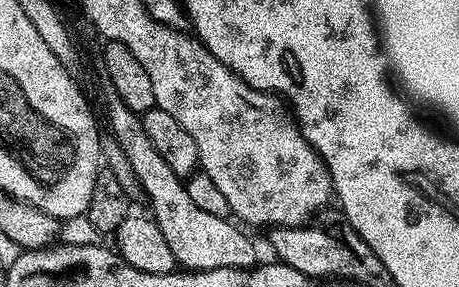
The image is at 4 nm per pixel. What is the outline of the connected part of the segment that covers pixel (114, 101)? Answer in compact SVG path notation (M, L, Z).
M110 96L109 127L113 137L117 140L116 148L130 163L133 181L141 184L145 197L149 200L148 212L153 222L163 231L171 255L177 260L177 265L185 271L200 269L218 269L231 267L232 269L247 269L258 264L257 249L253 241L244 233L244 228L236 229L229 217L211 215L201 210L187 196L185 181L163 160L163 155L155 151L151 139L147 139L147 131L143 131L140 116L129 110L117 96Z

